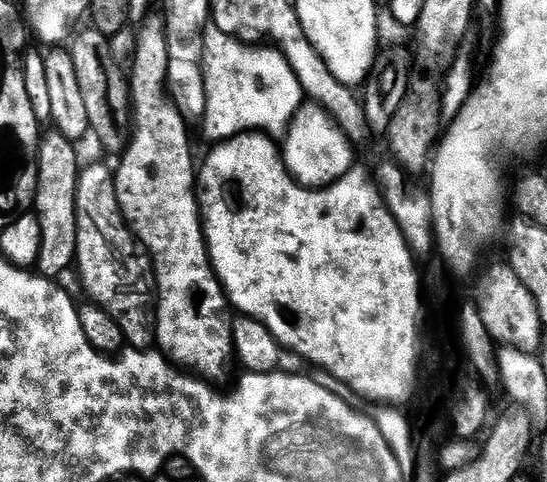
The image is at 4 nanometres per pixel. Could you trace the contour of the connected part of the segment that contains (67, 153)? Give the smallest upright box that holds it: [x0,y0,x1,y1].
[35,129,80,279]

